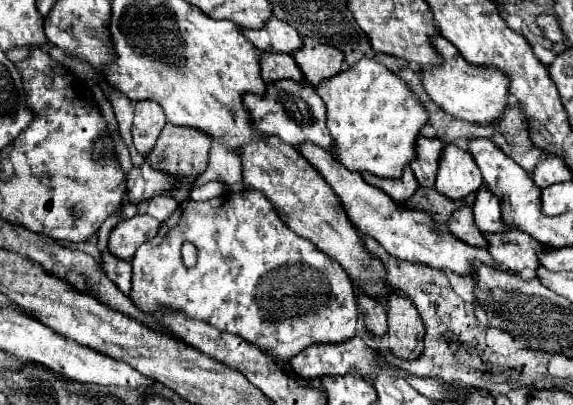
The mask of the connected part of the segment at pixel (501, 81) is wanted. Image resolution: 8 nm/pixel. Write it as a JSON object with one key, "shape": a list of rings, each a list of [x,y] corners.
{"shape":[[[434,37],[434,47],[438,47],[438,53],[442,55],[442,65],[436,67],[424,67],[422,83],[428,91],[428,95],[452,117],[464,119],[468,123],[476,125],[490,125],[502,119],[502,113],[508,105],[508,77],[494,67],[478,67],[468,65],[464,57],[458,53],[458,49],[444,37]]]}

